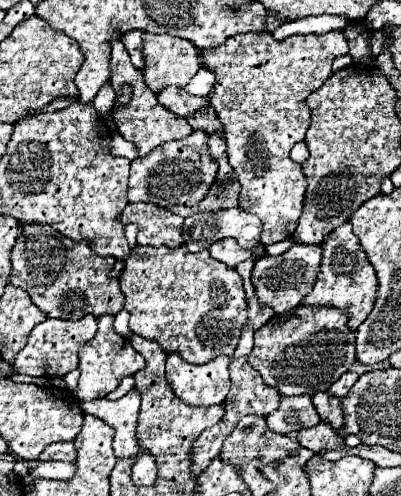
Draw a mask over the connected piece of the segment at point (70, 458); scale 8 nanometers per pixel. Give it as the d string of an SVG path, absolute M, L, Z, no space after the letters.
M74 442L68 444L52 444L44 448L44 452L38 456L38 460L66 460L66 462L76 462L76 448Z

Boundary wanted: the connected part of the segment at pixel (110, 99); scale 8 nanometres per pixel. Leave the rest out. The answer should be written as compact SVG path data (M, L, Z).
M106 82L106 84L100 88L100 92L96 94L92 106L98 110L100 116L106 116L106 114L112 110L112 106L114 106L114 98L116 98L116 96L114 96L114 90L112 90L112 86Z

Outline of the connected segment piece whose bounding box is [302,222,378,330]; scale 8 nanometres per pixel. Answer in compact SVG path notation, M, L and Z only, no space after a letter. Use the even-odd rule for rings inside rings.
M346 222L340 228L336 228L332 234L328 234L322 242L322 270L320 276L316 278L316 284L312 292L302 300L302 304L310 306L336 306L342 310L350 312L350 326L356 330L372 310L372 304L376 300L378 284L376 284L376 274L368 258L364 256L364 250L360 248L352 224Z

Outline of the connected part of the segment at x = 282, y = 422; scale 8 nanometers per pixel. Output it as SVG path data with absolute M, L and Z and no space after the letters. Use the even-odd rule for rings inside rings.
M308 394L302 396L284 396L282 404L276 412L272 412L268 418L268 428L278 434L290 434L298 432L300 428L308 428L320 422L320 416L312 404L312 398Z

